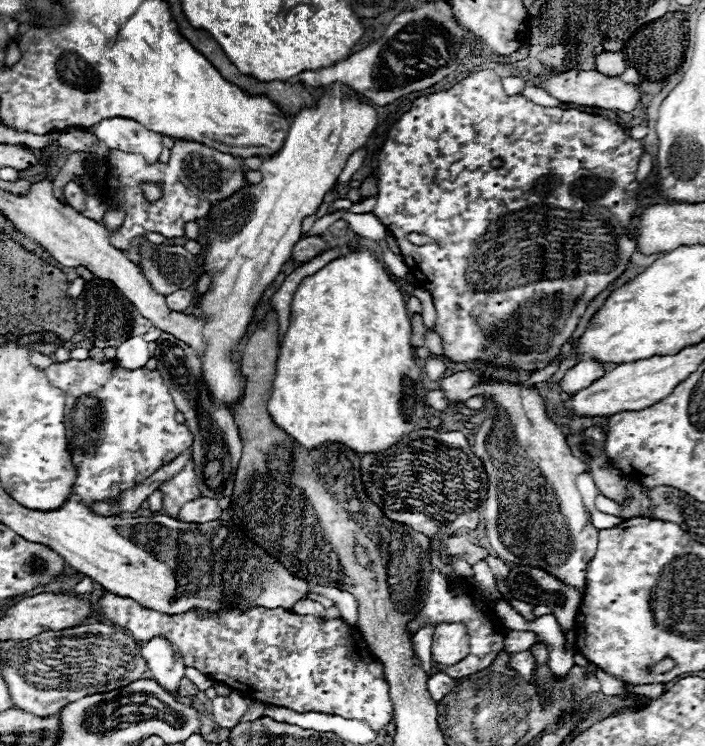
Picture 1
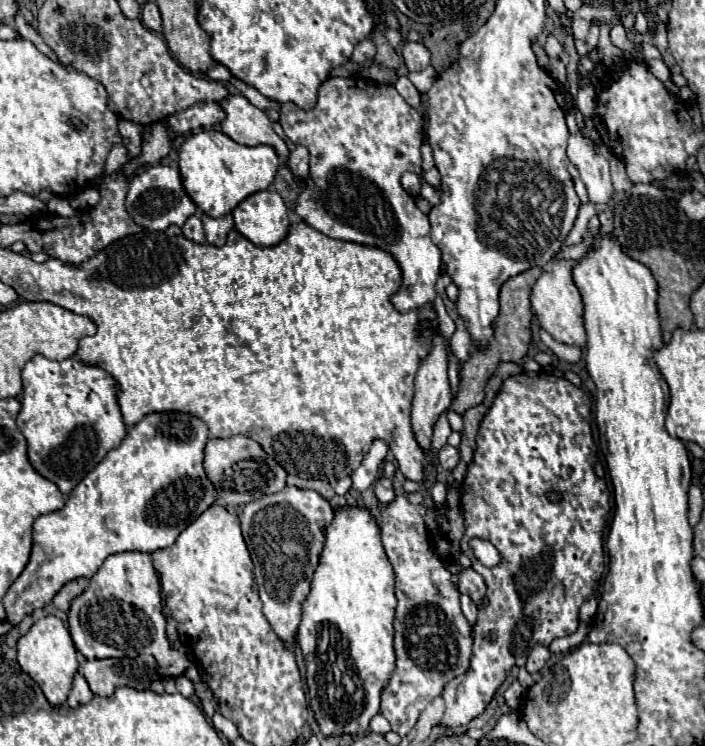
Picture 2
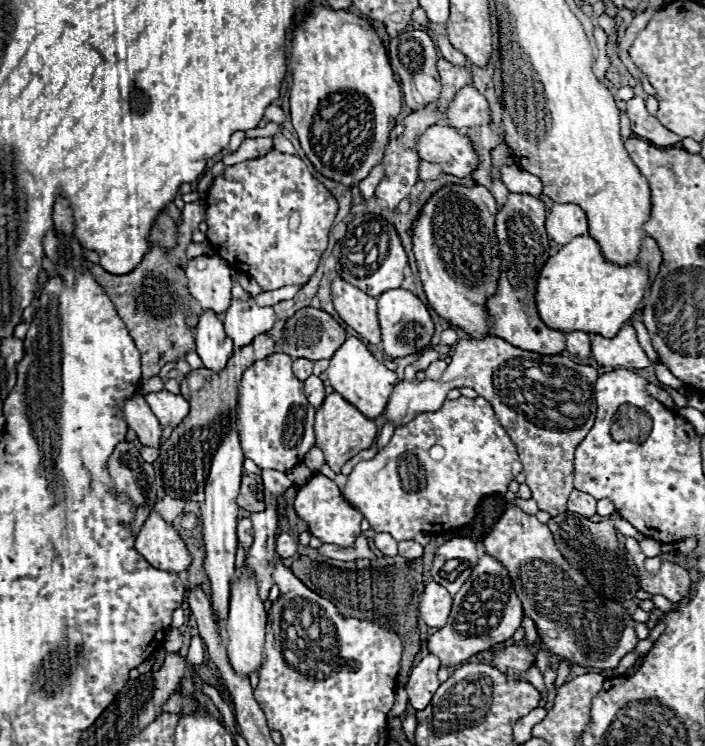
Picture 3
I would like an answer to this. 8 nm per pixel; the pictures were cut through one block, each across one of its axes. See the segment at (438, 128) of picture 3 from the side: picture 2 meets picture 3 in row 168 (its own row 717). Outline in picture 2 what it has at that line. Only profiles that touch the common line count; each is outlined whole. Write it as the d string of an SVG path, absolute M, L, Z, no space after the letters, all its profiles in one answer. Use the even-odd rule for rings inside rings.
M522 372L522 374L516 374L516 376L508 376L502 382L500 390L498 390L498 394L494 398L494 404L490 406L490 410L486 412L486 416L480 422L480 428L478 428L478 434L476 434L476 450L474 450L472 462L468 464L468 472L464 476L464 482L460 486L460 510L462 510L462 516L464 516L464 522L466 522L466 532L464 532L464 538L462 538L460 546L466 552L466 556L472 560L472 568L486 580L488 590L486 590L486 604L478 608L478 620L472 626L474 646L472 646L472 656L470 656L470 668L466 670L466 674L456 676L452 682L448 682L448 686L444 688L444 694L442 694L442 698L446 700L446 712L444 712L442 720L440 720L440 724L444 724L444 726L452 726L452 728L464 726L472 718L480 716L484 712L484 708L488 706L488 702L492 700L494 692L506 680L512 666L524 666L530 650L536 644L548 646L554 638L568 636L568 634L574 634L578 630L578 624L580 624L578 610L586 600L590 600L594 596L594 590L596 590L596 586L598 586L598 582L600 582L600 578L602 578L602 574L606 570L606 564L604 564L604 532L606 532L608 514L610 514L610 492L608 492L606 484L598 482L598 476L594 472L596 444L594 444L594 438L592 438L590 420L592 420L592 416L590 416L590 398L586 396L586 392L582 388L576 388L566 378L560 378L560 376L554 376L554 374ZM550 492L560 492L560 500L552 502L548 498ZM474 536L490 540L498 548L498 552L502 554L502 562L498 566L486 568L486 566L482 566L478 562L478 558L472 554L472 550L468 546L468 540L474 538Z

